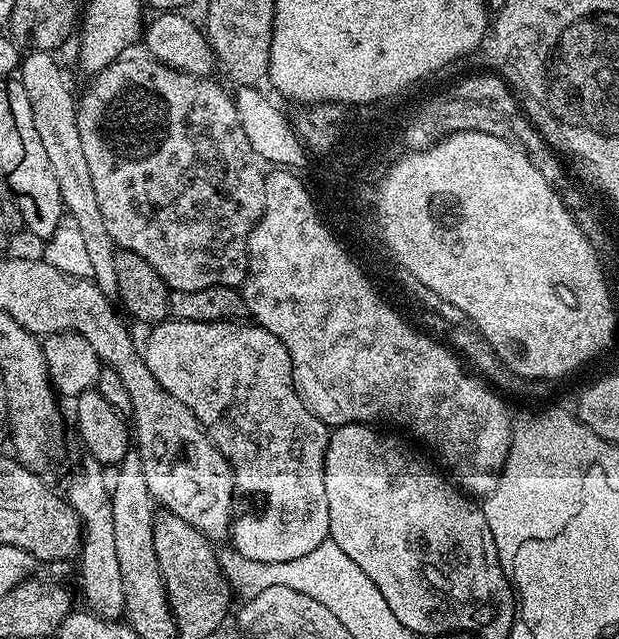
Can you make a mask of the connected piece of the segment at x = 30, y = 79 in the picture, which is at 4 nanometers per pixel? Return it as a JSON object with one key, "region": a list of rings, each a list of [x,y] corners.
{"region":[[[33,49],[22,54],[17,70],[17,80],[21,87],[25,87],[25,95],[29,95],[29,107],[33,110],[33,127],[37,127],[37,135],[41,138],[41,144],[45,147],[45,155],[49,158],[49,163],[53,166],[53,175],[57,178],[57,188],[61,191],[63,208],[78,224],[85,242],[85,248],[93,266],[91,280],[98,290],[109,300],[116,300],[117,291],[117,267],[116,248],[109,230],[105,227],[105,218],[101,215],[101,206],[97,204],[97,194],[93,191],[93,179],[89,179],[89,171],[85,163],[85,155],[81,151],[81,139],[75,130],[76,102],[71,101],[67,94],[67,77],[59,70],[59,65],[55,62],[56,54],[45,49]]]}

